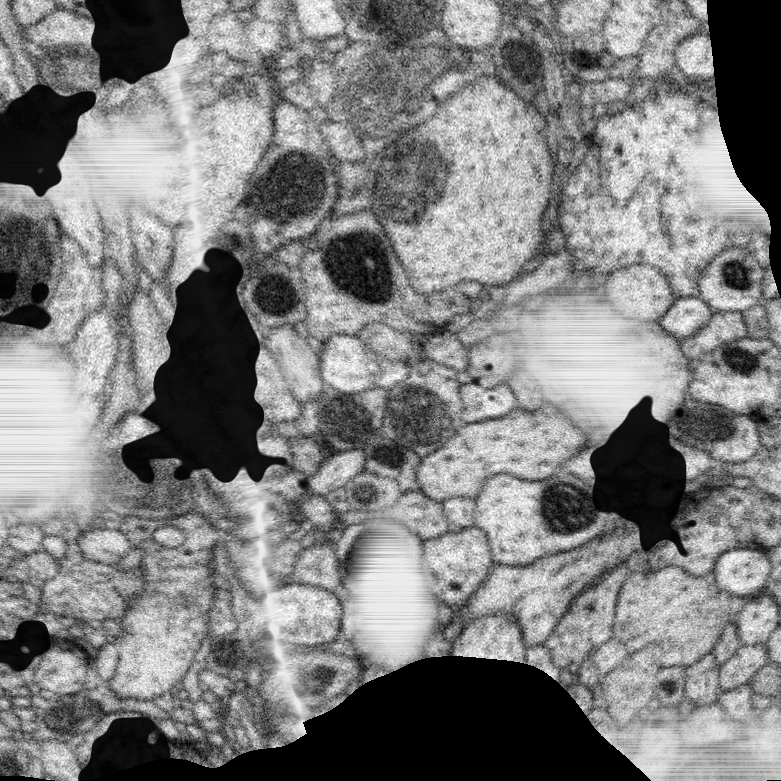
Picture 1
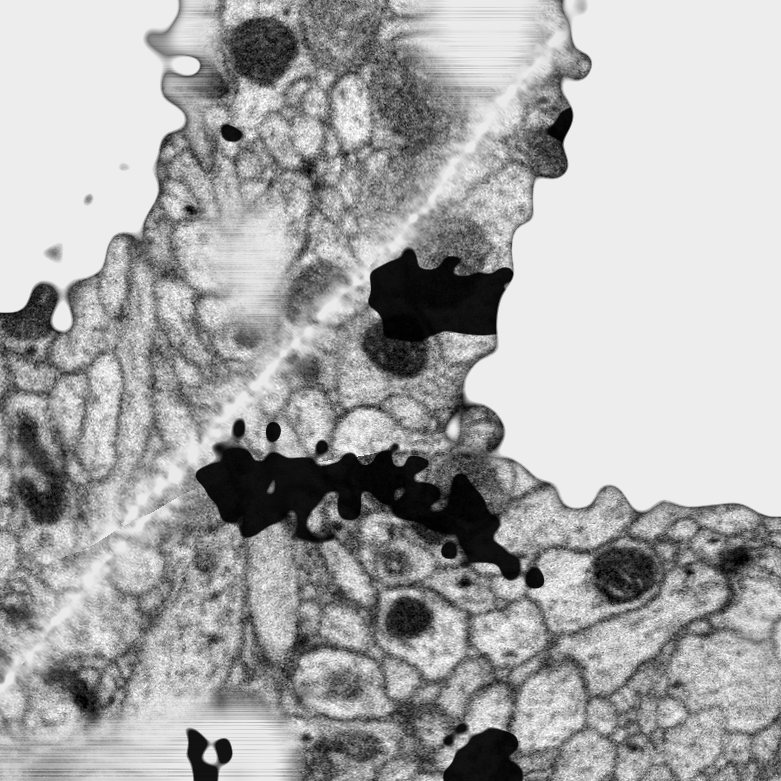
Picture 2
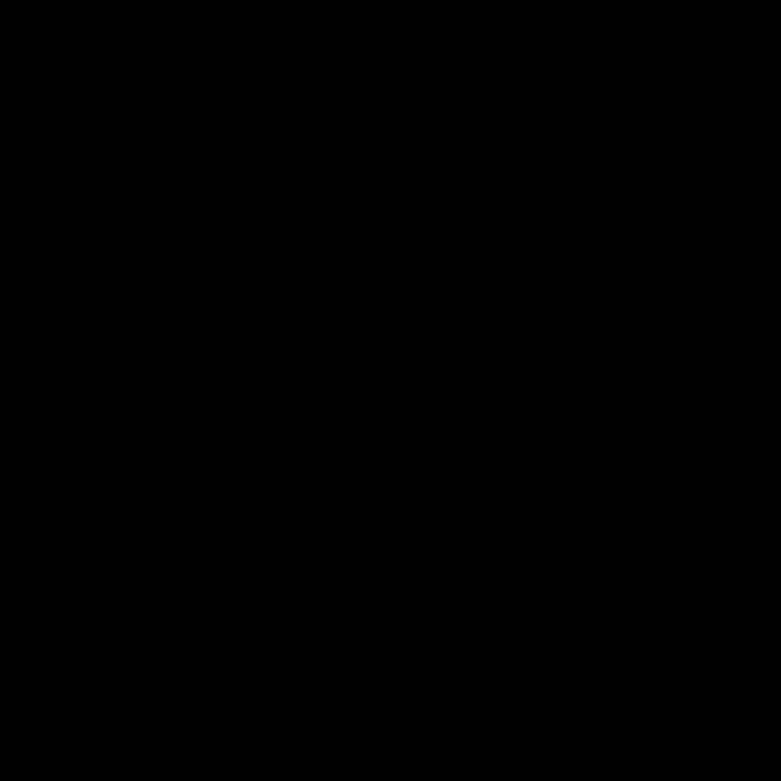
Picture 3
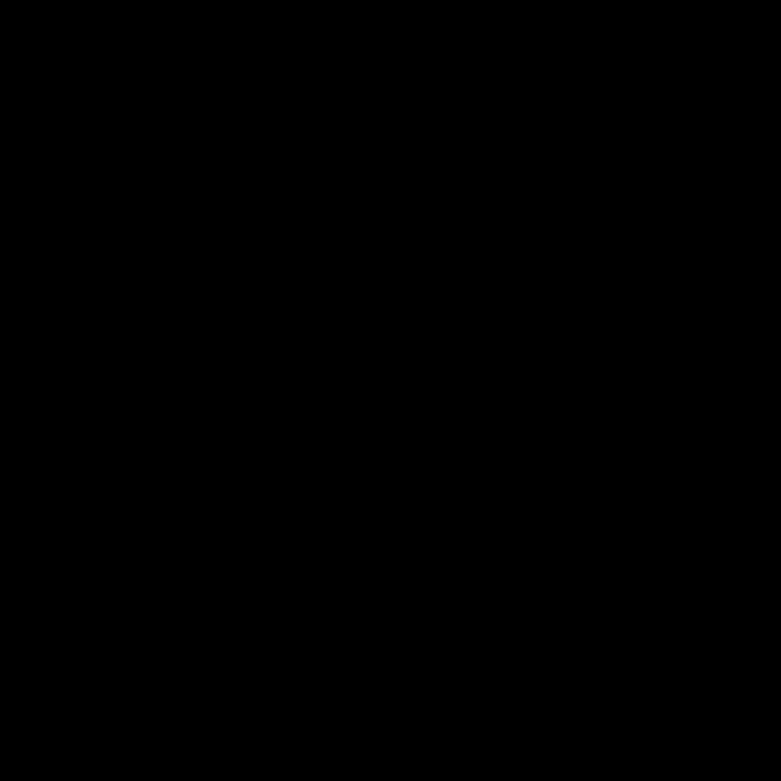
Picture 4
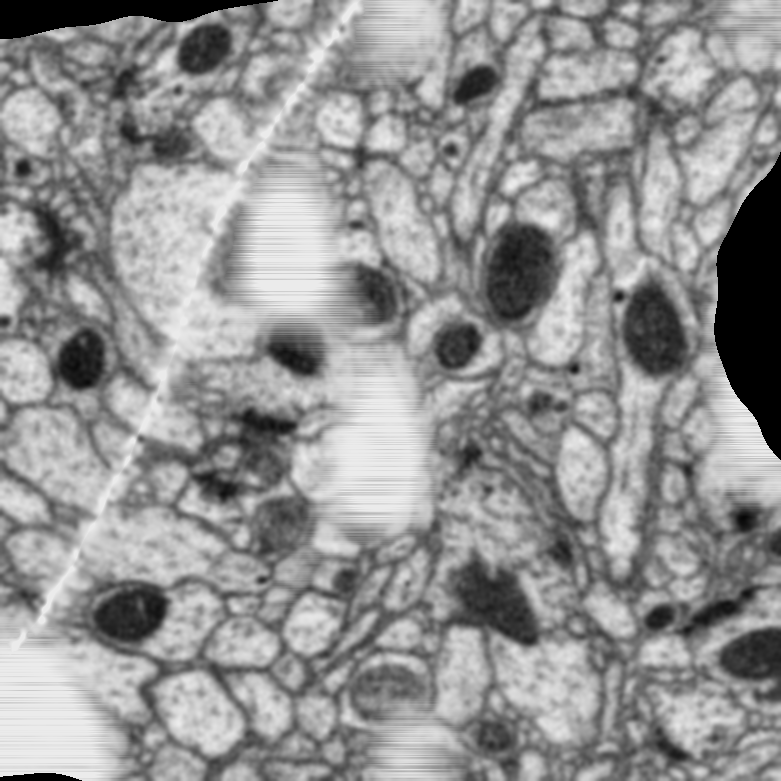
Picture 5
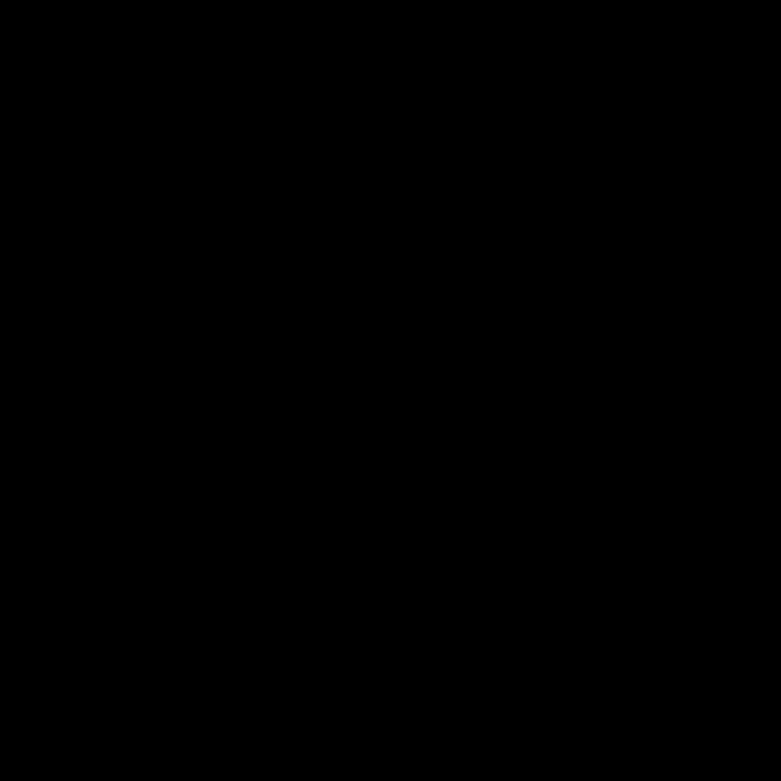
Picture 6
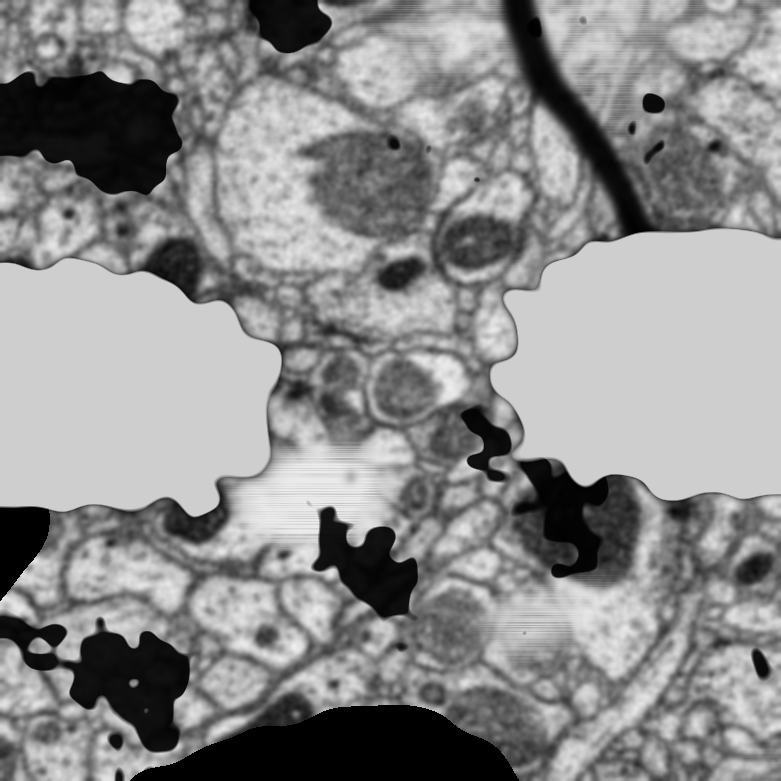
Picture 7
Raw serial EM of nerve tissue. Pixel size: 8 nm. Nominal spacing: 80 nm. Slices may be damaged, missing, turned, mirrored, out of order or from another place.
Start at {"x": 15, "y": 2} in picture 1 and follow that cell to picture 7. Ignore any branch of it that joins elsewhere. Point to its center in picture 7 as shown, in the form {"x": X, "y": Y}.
{"x": 663, "y": 5}

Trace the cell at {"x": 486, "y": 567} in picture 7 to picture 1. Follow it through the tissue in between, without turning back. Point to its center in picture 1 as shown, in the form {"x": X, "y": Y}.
{"x": 315, "y": 565}

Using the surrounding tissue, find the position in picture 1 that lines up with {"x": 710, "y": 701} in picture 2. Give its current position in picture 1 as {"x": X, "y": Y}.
{"x": 648, "y": 637}

